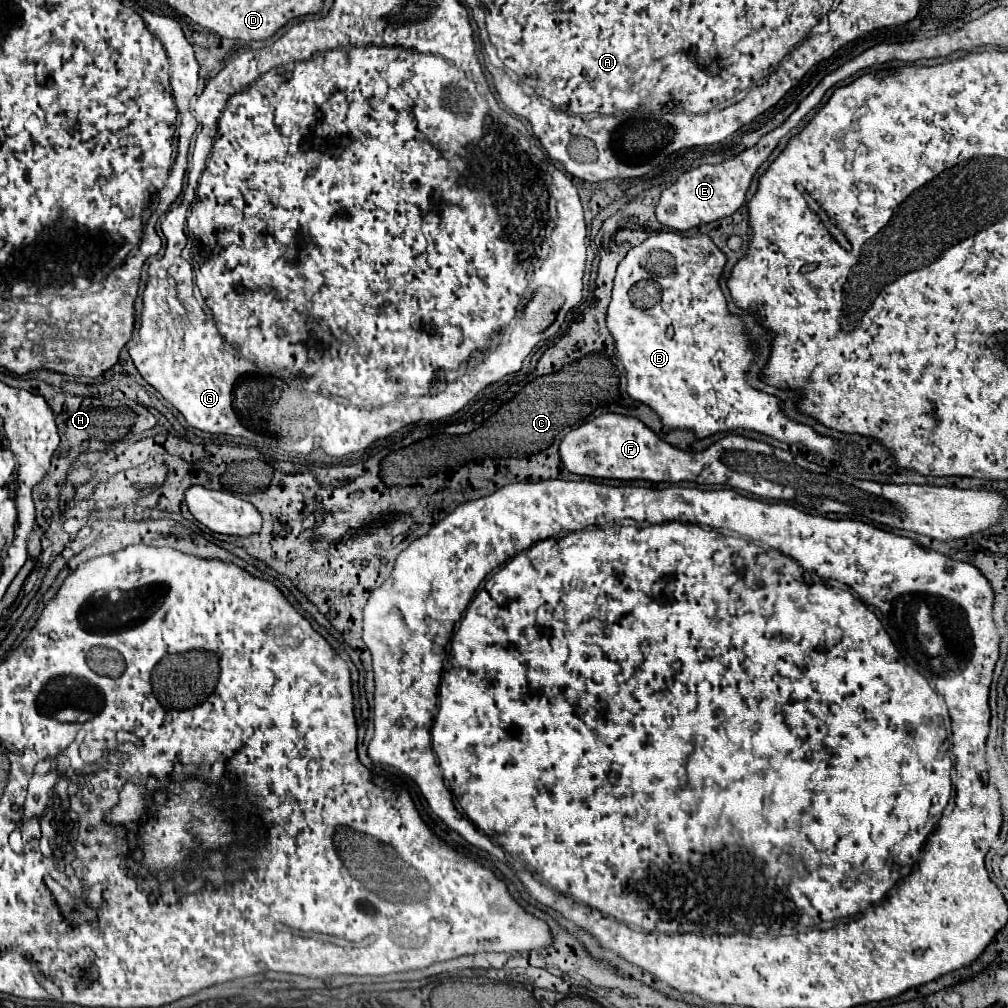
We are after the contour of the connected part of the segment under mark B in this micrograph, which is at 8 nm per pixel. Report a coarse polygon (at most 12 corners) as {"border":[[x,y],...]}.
{"border":[[707,235],[617,267],[607,327],[627,393],[699,439],[839,445],[745,381]]}

